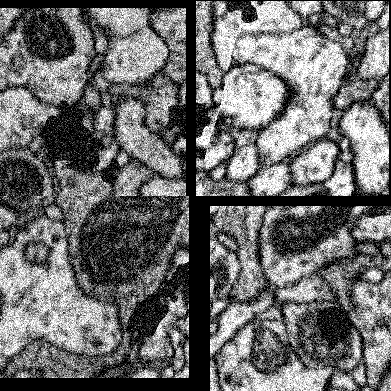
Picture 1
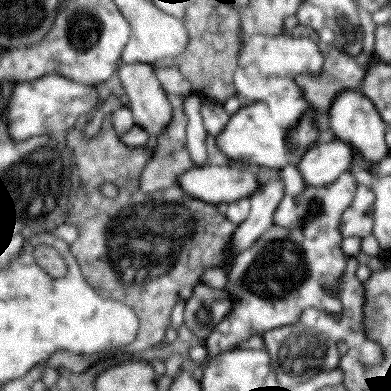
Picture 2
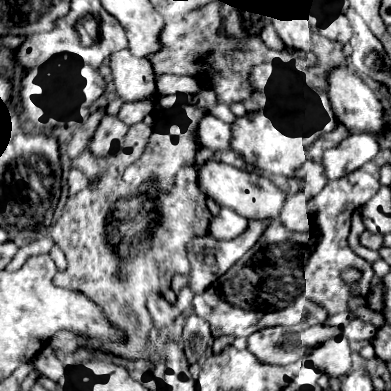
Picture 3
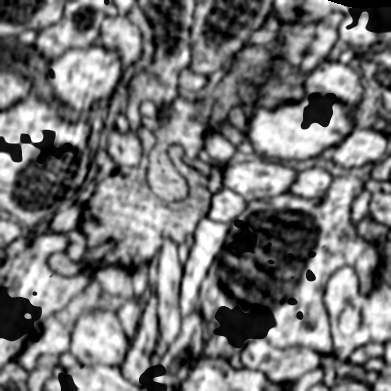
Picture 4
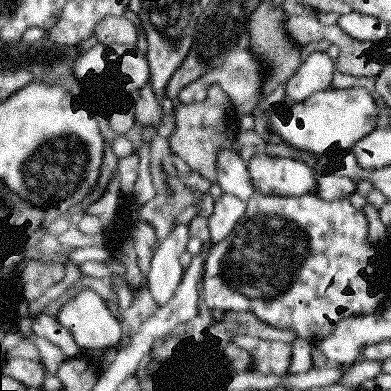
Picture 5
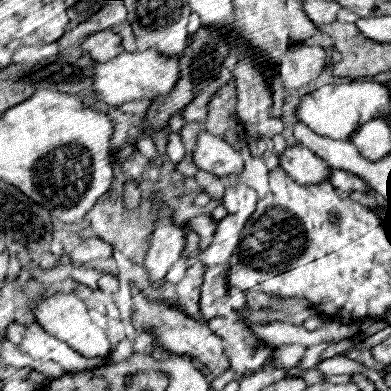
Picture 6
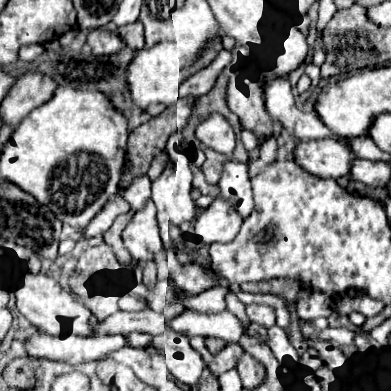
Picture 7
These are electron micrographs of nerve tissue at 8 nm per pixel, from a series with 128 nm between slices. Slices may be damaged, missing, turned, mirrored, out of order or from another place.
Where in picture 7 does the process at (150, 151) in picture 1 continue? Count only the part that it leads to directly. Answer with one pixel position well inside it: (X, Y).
(104, 44)

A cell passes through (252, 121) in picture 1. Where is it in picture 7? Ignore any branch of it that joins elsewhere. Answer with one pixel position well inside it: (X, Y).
(350, 108)

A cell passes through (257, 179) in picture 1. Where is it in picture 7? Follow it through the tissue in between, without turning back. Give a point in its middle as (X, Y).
(374, 173)

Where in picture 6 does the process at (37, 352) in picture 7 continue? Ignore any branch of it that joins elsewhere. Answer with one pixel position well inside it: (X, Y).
(32, 340)

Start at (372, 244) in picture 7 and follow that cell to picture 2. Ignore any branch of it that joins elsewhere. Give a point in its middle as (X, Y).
(286, 271)

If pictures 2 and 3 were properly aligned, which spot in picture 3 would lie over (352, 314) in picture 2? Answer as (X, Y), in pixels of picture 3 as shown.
(366, 304)

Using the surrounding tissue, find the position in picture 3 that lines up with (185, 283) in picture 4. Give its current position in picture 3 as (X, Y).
(181, 311)

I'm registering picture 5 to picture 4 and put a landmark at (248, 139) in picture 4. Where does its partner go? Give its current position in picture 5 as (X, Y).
(251, 130)

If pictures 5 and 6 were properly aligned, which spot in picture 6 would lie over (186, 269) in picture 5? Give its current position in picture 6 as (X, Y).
(176, 285)

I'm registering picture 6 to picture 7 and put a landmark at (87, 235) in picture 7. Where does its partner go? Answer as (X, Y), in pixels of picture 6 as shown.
(75, 230)

